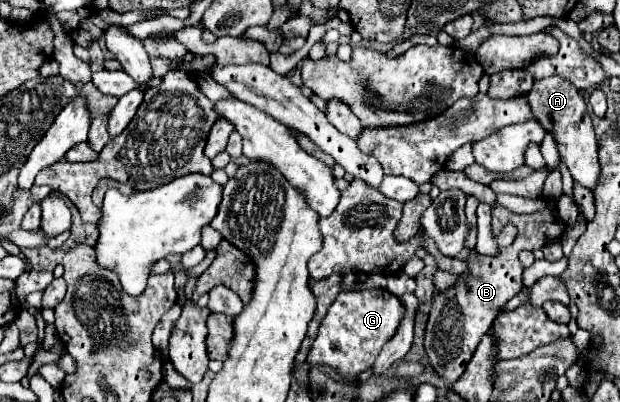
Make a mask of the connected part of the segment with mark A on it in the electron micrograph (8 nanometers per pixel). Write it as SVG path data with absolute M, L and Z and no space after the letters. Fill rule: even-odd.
M549 76L535 80L531 92L527 94L527 104L531 106L533 118L555 138L561 162L565 162L573 180L585 188L595 188L599 178L599 158L597 158L597 138L593 130L591 116L581 92L561 76Z

